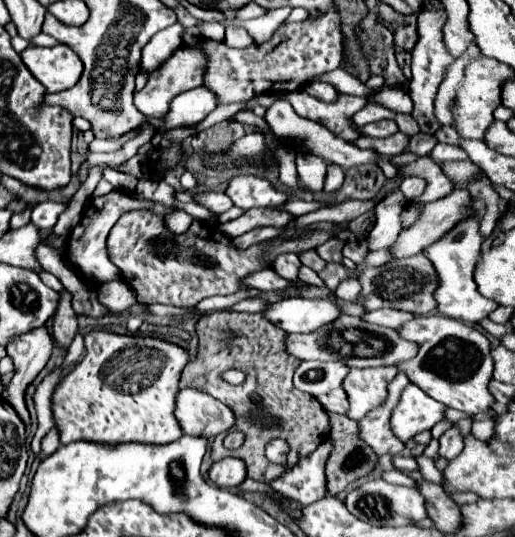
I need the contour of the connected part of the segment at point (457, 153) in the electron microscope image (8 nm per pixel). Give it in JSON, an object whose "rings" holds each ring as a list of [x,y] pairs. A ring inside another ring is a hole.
{"rings":[[[437,143],[429,155],[431,155],[431,159],[437,161],[437,163],[441,163],[441,161],[467,159],[467,153],[465,153],[461,147],[457,147],[457,145],[447,145],[447,143]]]}

